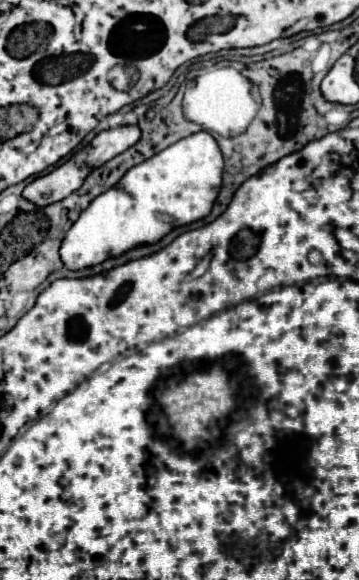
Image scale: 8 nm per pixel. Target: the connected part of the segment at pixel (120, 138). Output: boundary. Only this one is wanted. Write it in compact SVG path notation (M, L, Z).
M118 126L118 128L110 128L110 130L104 130L100 134L96 134L92 138L92 142L82 148L80 152L76 152L70 160L66 160L64 164L60 164L58 168L54 168L52 172L48 174L42 174L38 178L34 178L22 192L22 196L38 206L48 206L48 204L54 204L54 202L60 202L64 200L66 196L70 196L74 190L78 190L84 182L84 178L98 166L106 164L108 160L112 160L114 156L122 154L126 148L134 146L136 142L140 140L140 128L138 126Z

